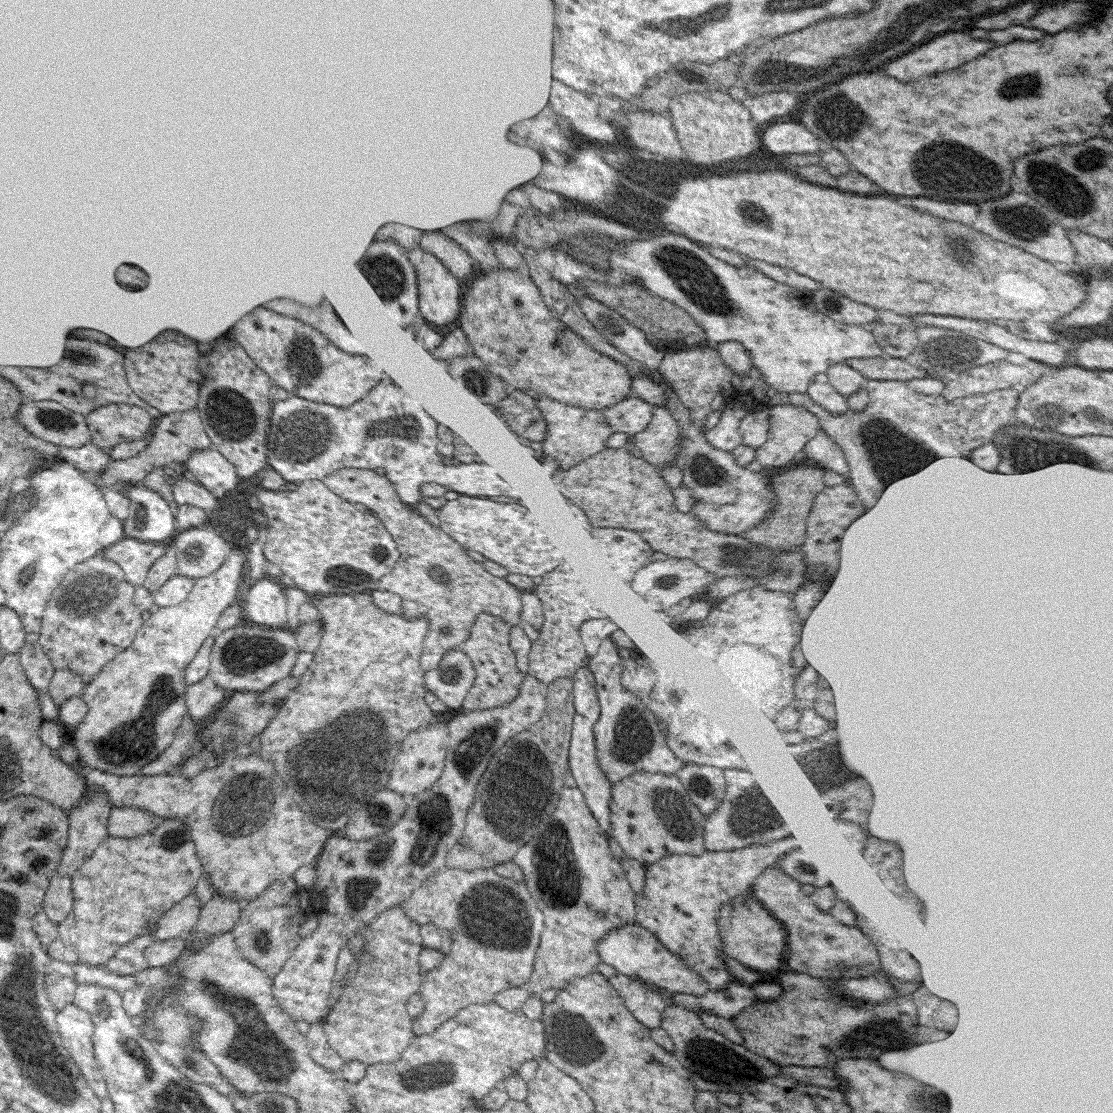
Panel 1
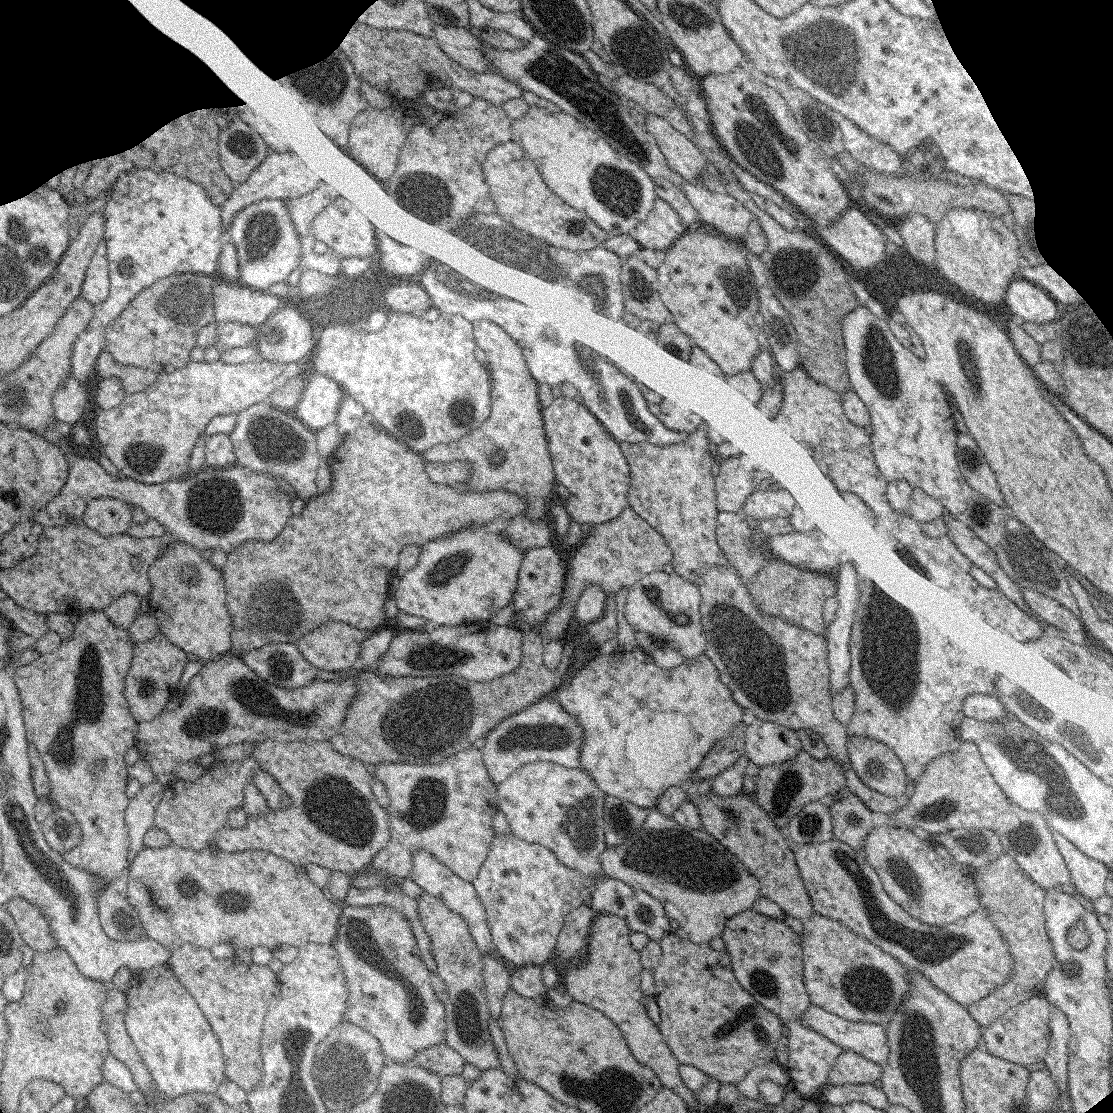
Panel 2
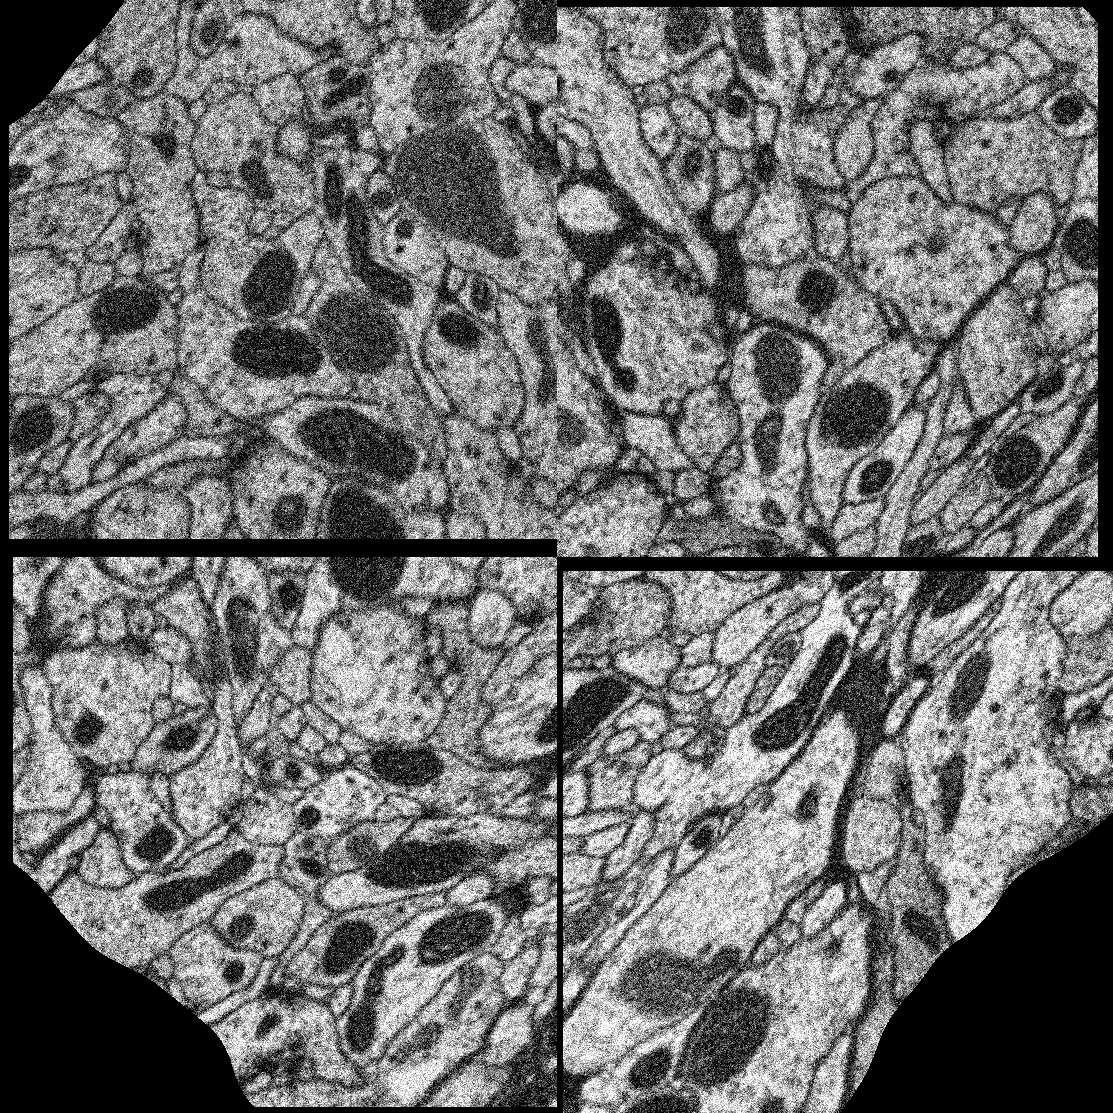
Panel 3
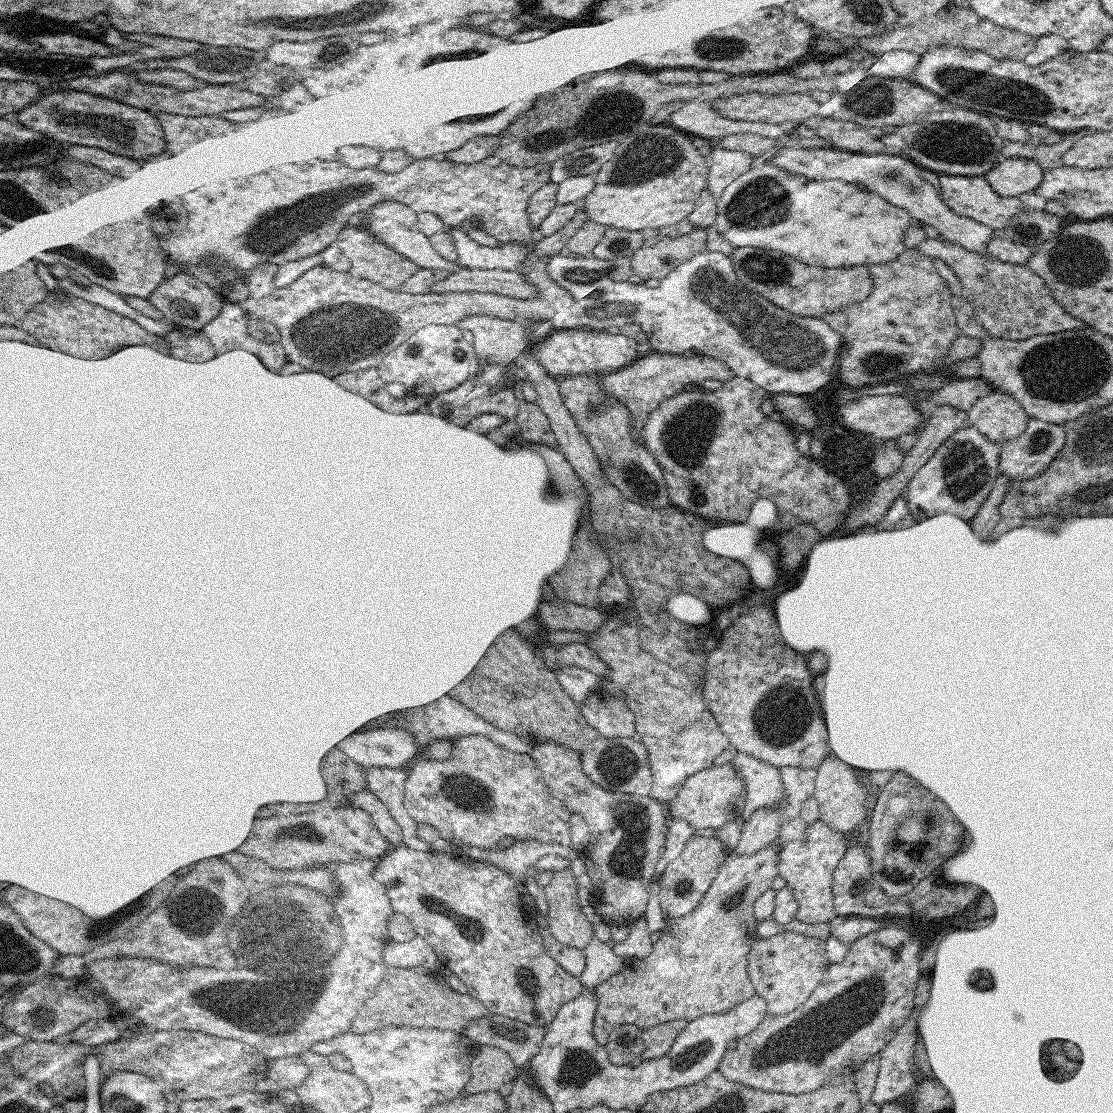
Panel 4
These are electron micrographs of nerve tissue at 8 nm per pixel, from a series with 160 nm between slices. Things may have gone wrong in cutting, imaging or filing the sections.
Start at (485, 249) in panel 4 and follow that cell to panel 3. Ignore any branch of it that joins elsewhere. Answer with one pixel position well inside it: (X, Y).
(650, 719)

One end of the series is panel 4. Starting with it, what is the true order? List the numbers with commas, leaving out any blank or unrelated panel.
4, 2, 1, 3

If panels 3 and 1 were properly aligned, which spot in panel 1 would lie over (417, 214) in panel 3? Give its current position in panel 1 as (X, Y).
(390, 765)

